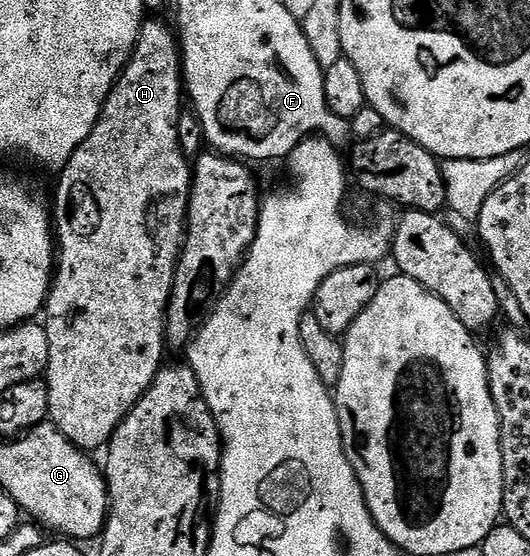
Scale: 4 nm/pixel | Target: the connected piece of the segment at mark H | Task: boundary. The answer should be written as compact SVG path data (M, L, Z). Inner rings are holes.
M145 22L140 28L136 48L124 66L124 72L116 79L112 92L106 97L102 113L86 141L78 145L74 157L59 172L60 184L56 187L56 207L54 203L54 242L58 252L52 277L52 289L44 303L42 326L46 341L50 341L50 361L46 372L48 384L48 419L60 430L75 447L85 453L95 452L95 447L103 448L111 439L118 425L138 405L138 401L150 389L156 374L162 370L166 352L166 324L168 321L168 302L172 296L172 286L176 276L176 263L186 238L188 217L188 196L192 193L192 172L190 159L184 155L179 145L178 121L182 114L180 99L185 98L184 72L180 61L180 45L177 36L160 23Z

